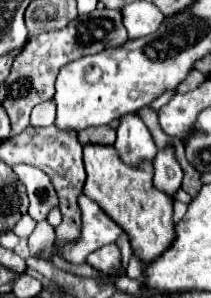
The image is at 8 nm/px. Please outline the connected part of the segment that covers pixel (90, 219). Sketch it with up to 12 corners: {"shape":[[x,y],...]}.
{"shape":[[80,196],[82,236],[58,252],[80,264],[86,256],[118,240],[124,232],[96,202]]}

